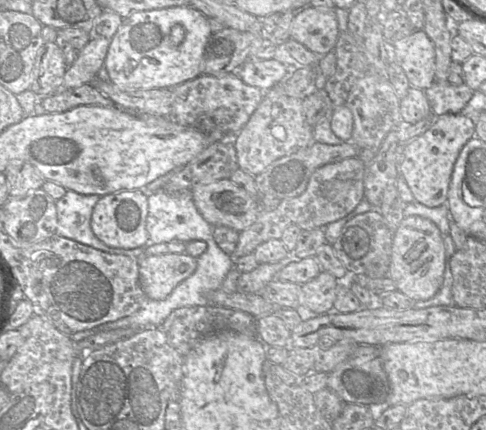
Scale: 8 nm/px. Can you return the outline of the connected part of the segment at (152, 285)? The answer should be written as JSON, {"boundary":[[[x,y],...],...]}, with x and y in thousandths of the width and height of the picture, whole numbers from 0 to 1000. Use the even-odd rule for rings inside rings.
{"boundary":[[[381,586],[292,598],[284,602],[286,658],[305,693],[335,698],[403,621],[405,602]]]}

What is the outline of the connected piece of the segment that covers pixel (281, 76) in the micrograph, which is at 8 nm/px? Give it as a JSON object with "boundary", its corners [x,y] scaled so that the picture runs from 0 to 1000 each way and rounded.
{"boundary":[[[510,135],[486,165],[508,198],[551,212],[578,193],[593,174],[591,158],[564,137],[535,140]]]}

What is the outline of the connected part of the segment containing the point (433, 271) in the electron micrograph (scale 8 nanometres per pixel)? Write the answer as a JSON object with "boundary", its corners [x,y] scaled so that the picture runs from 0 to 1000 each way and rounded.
{"boundary":[[[840,502],[829,507],[809,544],[796,644],[848,700],[881,698],[912,660],[916,605],[912,547],[897,521],[866,502]]]}

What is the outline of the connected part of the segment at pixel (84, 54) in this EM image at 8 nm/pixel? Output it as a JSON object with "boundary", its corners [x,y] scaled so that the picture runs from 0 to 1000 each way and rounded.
{"boundary":[[[189,79],[185,95],[160,119],[152,144],[138,158],[130,191],[115,214],[191,191],[214,151],[226,93]]]}

